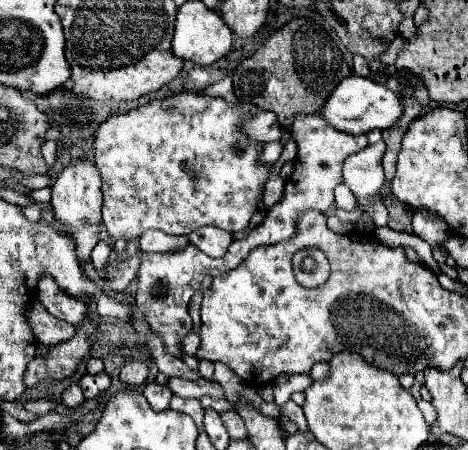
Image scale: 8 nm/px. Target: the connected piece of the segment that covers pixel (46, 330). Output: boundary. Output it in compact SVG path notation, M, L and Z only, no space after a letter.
M34 298L30 302L30 308L26 308L26 318L30 320L30 328L38 342L58 344L58 342L64 342L70 336L74 336L74 326L48 314L38 298Z

